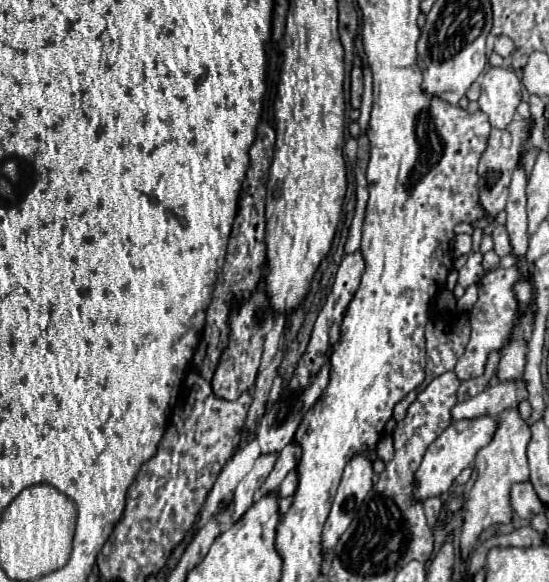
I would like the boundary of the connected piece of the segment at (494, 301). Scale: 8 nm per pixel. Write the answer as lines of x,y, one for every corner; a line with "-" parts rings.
517,266
513,268
495,268
489,270
479,286
479,300
475,302
473,310
471,310
471,340
465,348
465,354
459,358
457,366
455,366
455,374
459,376
459,380
469,380
469,378
477,378
483,376
485,372
485,362
489,352
499,350
507,340
509,340
509,330
513,320
519,316
517,310
517,300
513,296
513,284
521,278

